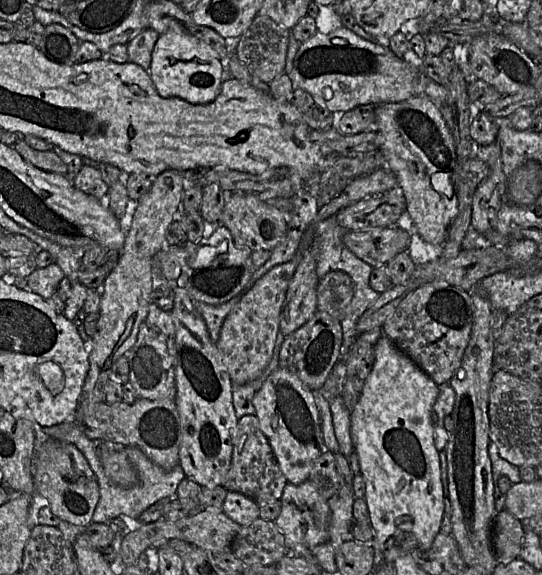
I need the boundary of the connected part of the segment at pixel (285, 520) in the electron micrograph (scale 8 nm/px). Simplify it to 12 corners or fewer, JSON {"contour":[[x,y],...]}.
{"contour":[[311,481],[284,487],[274,521],[289,551],[328,539],[330,507]]}

